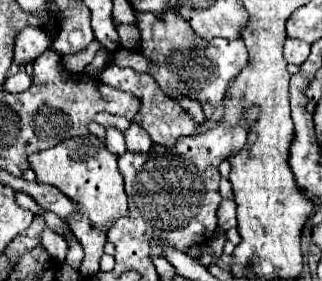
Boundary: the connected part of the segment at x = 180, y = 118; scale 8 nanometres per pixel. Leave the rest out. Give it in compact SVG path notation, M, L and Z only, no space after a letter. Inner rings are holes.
M108 66L108 70L104 70L100 74L100 80L112 88L118 88L118 90L124 90L124 92L130 92L134 94L142 108L140 108L140 114L134 118L134 122L138 122L148 134L150 138L154 140L154 144L160 144L160 146L174 146L174 142L180 138L180 136L192 136L200 124L194 122L194 118L172 98L168 98L158 82L154 82L154 78L150 74L140 74L136 70L130 70L130 68L120 68L120 66Z

